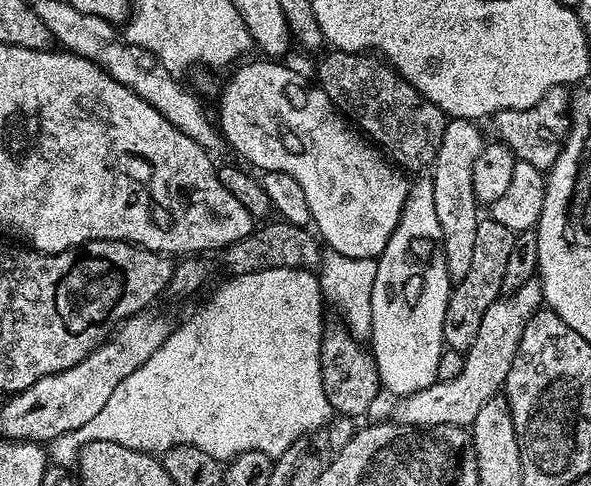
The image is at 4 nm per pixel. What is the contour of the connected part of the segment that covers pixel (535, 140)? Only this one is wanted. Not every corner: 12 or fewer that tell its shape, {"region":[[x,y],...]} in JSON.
{"region":[[571,91],[493,115],[493,137],[548,172],[570,131]]}

